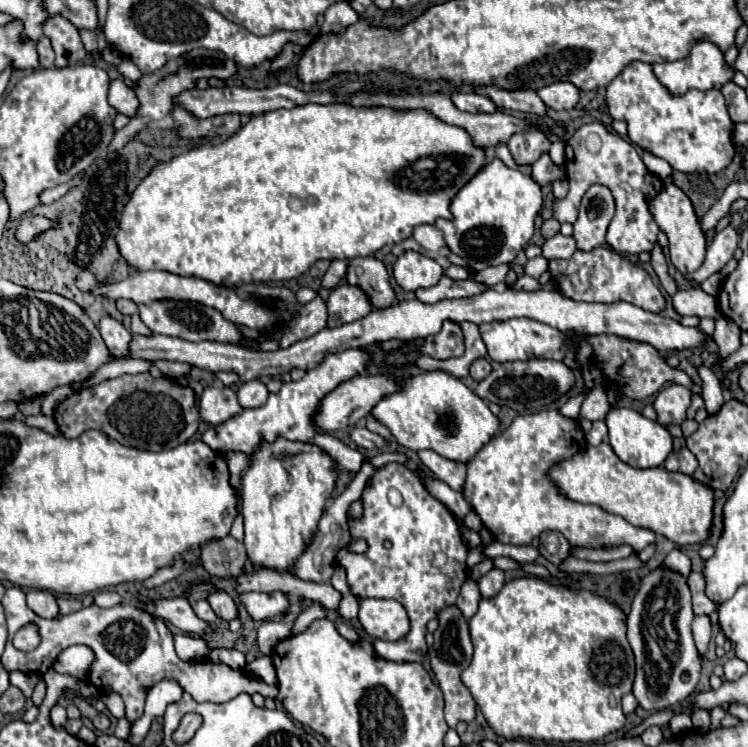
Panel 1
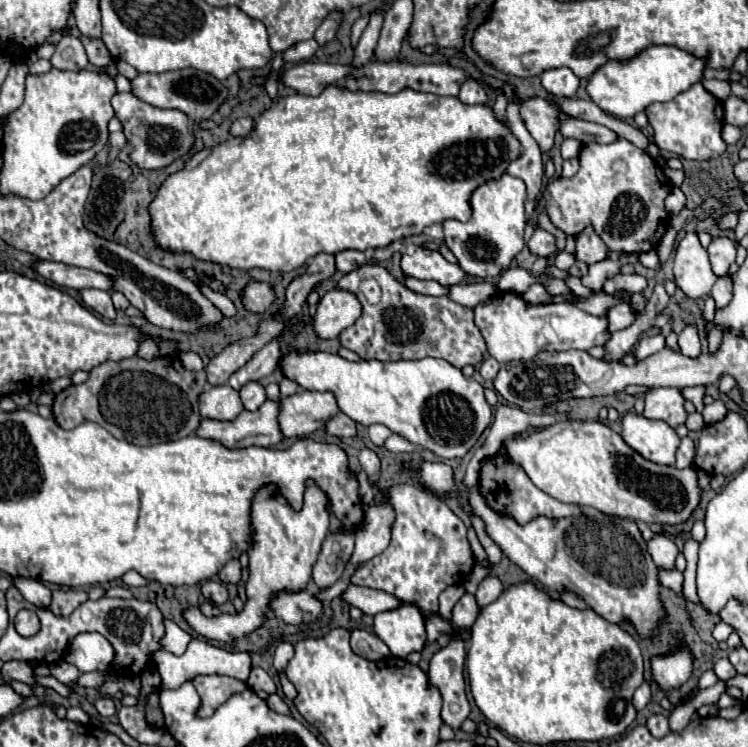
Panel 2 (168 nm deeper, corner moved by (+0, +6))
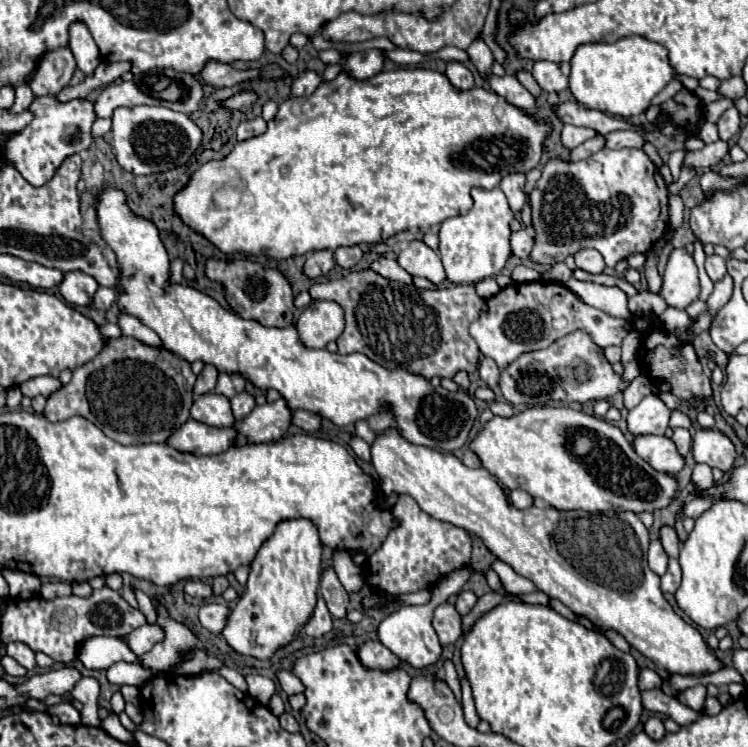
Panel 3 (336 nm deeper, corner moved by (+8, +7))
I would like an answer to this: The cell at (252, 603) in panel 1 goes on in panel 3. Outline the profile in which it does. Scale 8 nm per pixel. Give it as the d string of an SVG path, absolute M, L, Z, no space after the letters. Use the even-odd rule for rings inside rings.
M318 595L318 603L314 607L314 613L310 615L308 623L302 627L306 635L310 637L322 637L324 633L328 633L332 629L332 617L324 605L324 599Z

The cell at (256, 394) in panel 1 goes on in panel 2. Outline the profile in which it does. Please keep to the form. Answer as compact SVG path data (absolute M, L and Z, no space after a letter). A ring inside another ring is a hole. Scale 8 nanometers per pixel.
M248 382L240 390L240 398L242 398L242 404L244 404L246 410L258 410L264 404L264 400L266 400L264 386L260 386L258 382Z

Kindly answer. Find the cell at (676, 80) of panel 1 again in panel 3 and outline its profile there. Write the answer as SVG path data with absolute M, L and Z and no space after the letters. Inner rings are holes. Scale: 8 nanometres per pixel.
M624 37L616 43L580 45L570 61L570 91L578 103L610 113L622 119L636 117L646 111L650 101L674 79L668 51L644 37Z

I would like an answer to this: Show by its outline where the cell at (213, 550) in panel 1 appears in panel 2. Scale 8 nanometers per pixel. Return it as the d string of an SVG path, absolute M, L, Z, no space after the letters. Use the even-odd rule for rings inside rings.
M230 560L222 570L220 570L220 580L224 584L238 584L240 580L240 562L238 560Z

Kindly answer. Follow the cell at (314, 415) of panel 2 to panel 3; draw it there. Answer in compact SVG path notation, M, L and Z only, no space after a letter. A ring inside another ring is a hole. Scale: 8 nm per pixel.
M280 397L274 403L264 403L256 407L248 417L236 421L240 437L236 443L272 443L280 441L292 425L292 409Z

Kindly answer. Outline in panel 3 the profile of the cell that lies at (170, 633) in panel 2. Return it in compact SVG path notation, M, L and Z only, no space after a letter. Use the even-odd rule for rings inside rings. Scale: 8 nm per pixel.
M146 623L132 631L124 641L136 655L144 655L148 649L152 649L152 645L164 641L164 629L158 623Z

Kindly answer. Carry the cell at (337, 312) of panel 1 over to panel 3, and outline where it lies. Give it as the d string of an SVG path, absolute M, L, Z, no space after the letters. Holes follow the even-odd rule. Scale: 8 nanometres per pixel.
M312 301L296 321L300 341L322 349L344 331L344 309L336 301Z

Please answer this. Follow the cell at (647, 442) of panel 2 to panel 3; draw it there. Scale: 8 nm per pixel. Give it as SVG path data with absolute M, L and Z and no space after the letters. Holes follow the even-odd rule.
M636 435L632 445L636 453L656 471L674 475L684 465L684 459L680 457L680 453L676 453L674 441L664 435Z

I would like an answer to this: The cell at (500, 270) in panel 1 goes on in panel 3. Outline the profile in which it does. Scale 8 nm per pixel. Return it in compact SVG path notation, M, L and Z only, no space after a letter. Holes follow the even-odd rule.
M412 241L408 243L400 253L398 253L398 265L406 269L410 275L426 277L432 283L442 283L446 279L442 259L436 251L426 247L422 241Z

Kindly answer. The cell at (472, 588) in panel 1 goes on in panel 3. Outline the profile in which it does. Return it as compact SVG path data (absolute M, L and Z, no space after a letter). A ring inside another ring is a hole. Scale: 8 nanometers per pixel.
M442 603L442 605L436 607L432 625L434 625L434 631L436 631L436 635L438 635L438 639L440 639L442 645L454 643L462 635L460 613L450 603Z

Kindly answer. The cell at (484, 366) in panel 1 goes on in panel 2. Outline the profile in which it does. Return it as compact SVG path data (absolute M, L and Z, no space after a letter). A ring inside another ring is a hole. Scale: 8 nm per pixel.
M486 358L486 360L480 364L480 376L482 376L484 380L488 380L488 382L492 382L492 380L496 378L498 370L500 370L500 364L498 364L498 360L494 360L494 358Z

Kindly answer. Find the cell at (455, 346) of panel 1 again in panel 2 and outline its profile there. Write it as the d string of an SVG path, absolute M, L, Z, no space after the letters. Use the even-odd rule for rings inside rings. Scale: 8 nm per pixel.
M364 264L358 270L344 274L336 288L356 294L362 304L362 316L354 326L340 334L340 344L360 358L370 360L420 360L420 358L442 358L456 368L478 366L486 356L486 342L474 324L474 310L452 302L448 296L424 296L408 290L382 266ZM374 278L380 284L380 302L370 306L360 292L360 282Z

